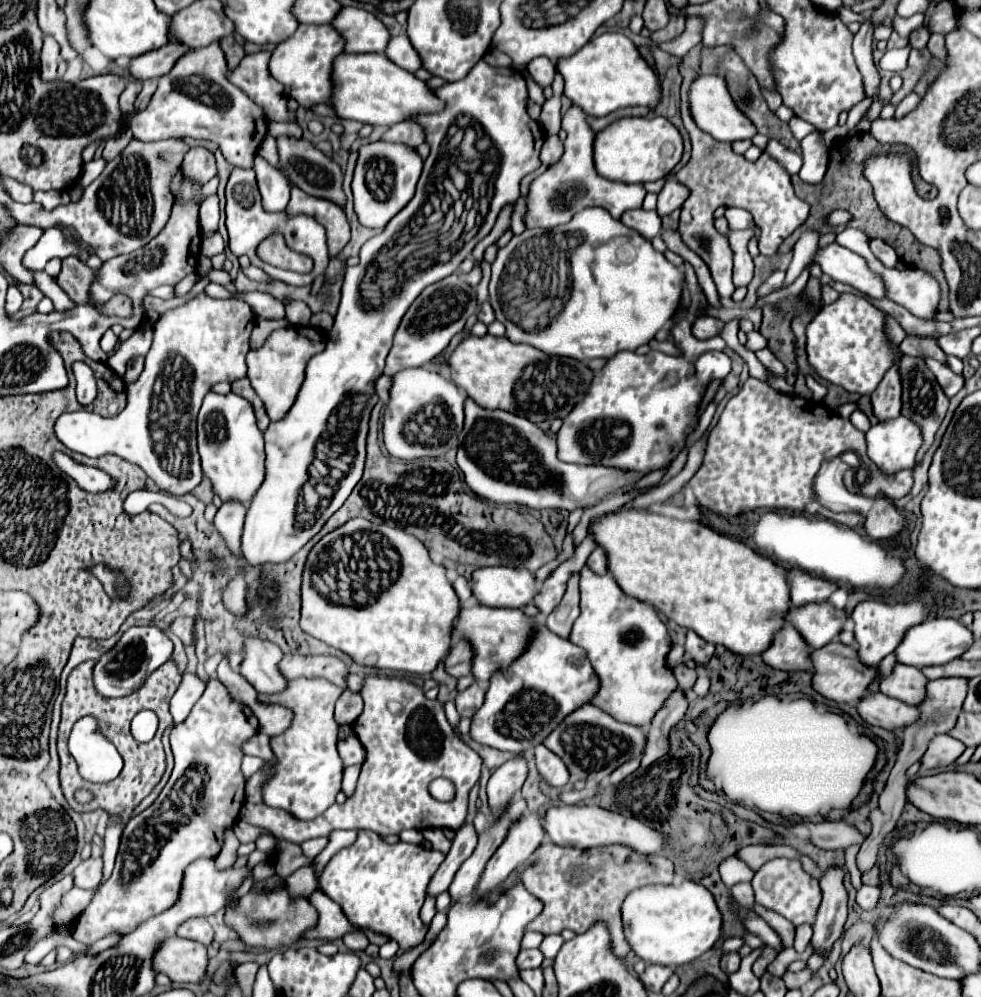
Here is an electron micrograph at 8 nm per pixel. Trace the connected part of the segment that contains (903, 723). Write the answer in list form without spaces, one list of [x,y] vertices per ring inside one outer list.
[[[881,692],[869,694],[869,698],[863,698],[857,704],[857,710],[861,718],[871,724],[885,730],[903,730],[921,718],[921,710],[915,706],[907,706],[903,702],[897,702],[895,698],[887,698]]]

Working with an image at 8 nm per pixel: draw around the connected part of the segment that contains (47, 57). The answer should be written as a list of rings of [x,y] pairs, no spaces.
[[[45,36],[41,50],[41,76],[45,82],[57,80],[57,60],[59,60],[59,44],[55,38]]]

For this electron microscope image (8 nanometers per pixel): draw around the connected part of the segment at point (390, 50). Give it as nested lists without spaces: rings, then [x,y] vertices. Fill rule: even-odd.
[[[405,34],[391,38],[385,54],[387,54],[387,58],[391,62],[395,62],[397,66],[401,66],[401,68],[405,68],[409,72],[417,72],[419,68],[423,68],[419,52],[411,46],[411,42],[409,42],[409,38]]]

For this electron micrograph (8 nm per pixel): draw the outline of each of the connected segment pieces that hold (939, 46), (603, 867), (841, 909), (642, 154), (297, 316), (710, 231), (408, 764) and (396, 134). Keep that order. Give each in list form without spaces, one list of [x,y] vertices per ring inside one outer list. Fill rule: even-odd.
[[[931,34],[927,50],[931,56],[935,56],[939,62],[947,64],[947,48],[945,48],[945,34]]]
[[[541,844],[535,850],[537,864],[529,866],[521,872],[513,872],[507,878],[507,886],[511,886],[517,878],[523,880],[525,888],[543,902],[543,912],[529,924],[529,930],[537,930],[541,934],[559,934],[563,928],[571,928],[575,934],[583,934],[593,922],[605,920],[611,930],[613,950],[617,956],[627,956],[631,946],[627,946],[627,938],[623,934],[623,920],[619,916],[619,908],[623,898],[631,890],[641,886],[661,884],[667,886],[673,882],[673,862],[663,856],[639,856],[627,846],[603,846],[603,848],[563,848],[555,844]]]
[[[831,868],[819,880],[821,904],[813,922],[813,946],[815,954],[807,960],[809,968],[821,968],[825,954],[829,954],[833,942],[841,936],[847,920],[847,892],[843,888],[843,872]]]
[[[663,116],[623,118],[601,130],[595,138],[595,168],[603,178],[625,184],[645,184],[665,178],[683,156],[679,130]]]
[[[292,300],[286,308],[286,318],[296,326],[309,326],[311,315],[309,306],[300,300]]]
[[[697,44],[683,56],[683,60],[679,64],[679,72],[683,76],[681,118],[683,118],[683,124],[689,132],[691,144],[693,144],[693,156],[691,156],[689,164],[675,174],[675,178],[689,188],[689,198],[685,200],[685,204],[681,208],[679,234],[681,234],[683,242],[697,256],[701,256],[703,262],[709,266],[719,294],[722,297],[731,297],[736,289],[732,281],[733,254],[727,244],[727,238],[723,238],[723,234],[719,234],[713,228],[713,212],[719,206],[749,210],[755,218],[755,226],[759,226],[759,252],[765,256],[771,256],[777,252],[779,244],[805,222],[805,218],[809,214],[809,204],[795,196],[793,186],[791,186],[791,176],[787,174],[787,170],[781,168],[781,164],[773,156],[763,152],[757,162],[749,162],[745,156],[735,154],[729,142],[715,142],[715,138],[711,138],[711,134],[703,134],[703,130],[699,130],[699,126],[695,126],[695,120],[691,118],[691,110],[687,106],[687,86],[691,86],[691,78],[699,76],[703,48],[705,48],[703,44]]]
[[[377,676],[365,678],[365,686],[361,690],[361,696],[364,701],[364,709],[361,716],[351,724],[351,728],[357,734],[357,738],[361,740],[361,744],[365,746],[367,754],[365,754],[365,762],[363,762],[355,792],[345,800],[345,804],[333,804],[331,808],[327,808],[321,816],[317,816],[311,822],[301,822],[301,820],[293,818],[289,812],[269,808],[263,802],[261,804],[245,804],[243,810],[241,810],[241,820],[269,830],[277,840],[283,838],[283,840],[289,840],[289,842],[295,842],[295,844],[301,844],[309,838],[327,836],[331,830],[337,830],[337,828],[347,828],[347,830],[369,828],[369,830],[375,830],[381,836],[387,836],[387,834],[399,834],[401,830],[407,830],[407,828],[415,828],[415,830],[423,830],[423,828],[459,830],[463,826],[465,816],[467,816],[469,792],[481,776],[483,760],[475,750],[469,750],[469,746],[465,746],[453,734],[453,728],[449,726],[449,722],[445,718],[441,702],[427,700],[423,690],[417,688],[415,684],[407,682],[407,680],[377,678]],[[439,776],[447,776],[447,780],[451,780],[457,788],[455,798],[449,800],[449,802],[439,802],[429,794],[429,784]]]
[[[403,120],[395,126],[391,126],[385,134],[383,134],[383,140],[389,140],[389,142],[403,142],[403,144],[409,144],[409,146],[419,146],[425,142],[425,130],[421,126],[417,126],[417,122],[413,120]]]

